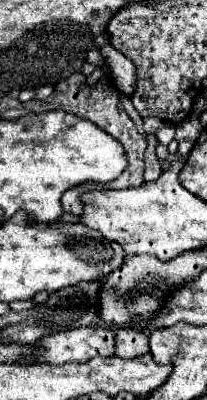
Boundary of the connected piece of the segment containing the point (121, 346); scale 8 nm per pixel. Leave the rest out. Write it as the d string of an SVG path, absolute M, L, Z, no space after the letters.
M122 329L116 331L116 355L122 359L134 359L148 353L148 335L140 331Z

